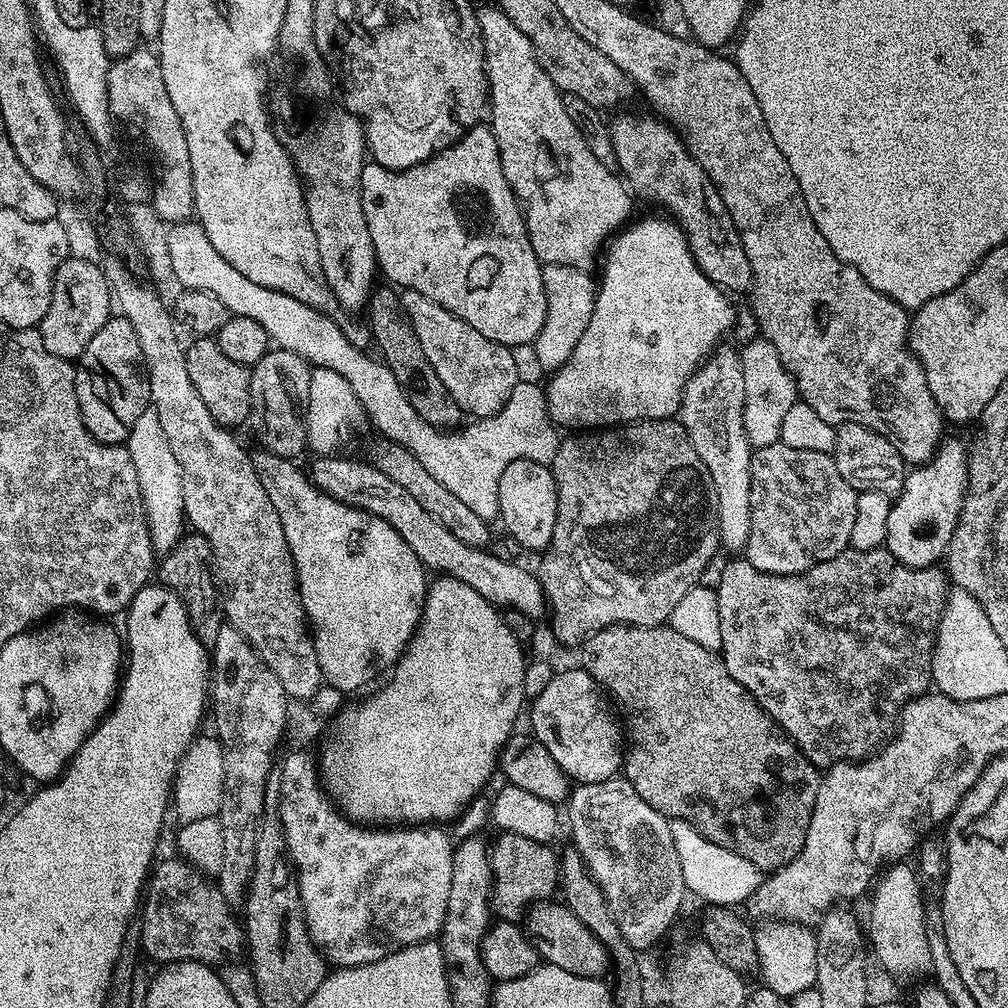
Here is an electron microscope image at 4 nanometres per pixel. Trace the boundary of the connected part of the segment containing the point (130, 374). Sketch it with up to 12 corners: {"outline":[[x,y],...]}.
{"outline":[[109,316],[75,369],[100,444],[124,444],[150,406],[138,334]]}

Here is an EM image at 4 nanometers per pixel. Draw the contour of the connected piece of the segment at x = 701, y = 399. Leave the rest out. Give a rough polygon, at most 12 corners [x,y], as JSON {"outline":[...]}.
{"outline":[[717,347],[678,419],[712,479],[720,547],[750,534],[740,353]]}

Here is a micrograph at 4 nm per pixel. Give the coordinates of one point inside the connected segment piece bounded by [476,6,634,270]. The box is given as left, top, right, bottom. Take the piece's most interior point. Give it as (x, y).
(571, 203)

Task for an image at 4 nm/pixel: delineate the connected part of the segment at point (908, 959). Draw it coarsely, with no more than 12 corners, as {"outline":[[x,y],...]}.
{"outline":[[917,871],[877,877],[866,938],[895,978],[932,969]]}

